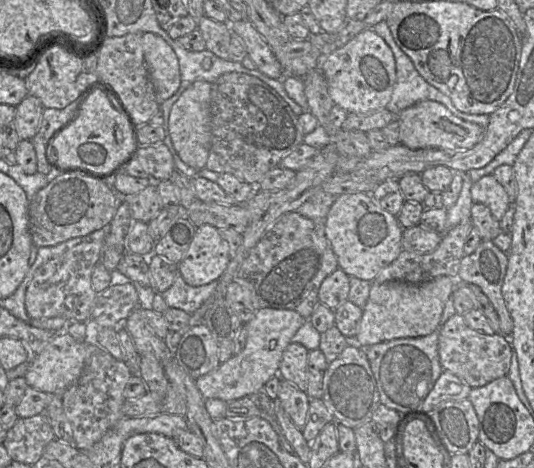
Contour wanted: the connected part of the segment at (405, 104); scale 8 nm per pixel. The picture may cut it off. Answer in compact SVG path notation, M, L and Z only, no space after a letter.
M385 21L376 24L372 30L389 45L396 63L396 83L387 110L398 115L400 112L423 101L436 101L446 106L455 116L486 128L490 121L488 114L468 114L455 108L451 99L430 85L416 70L412 60L397 46Z

